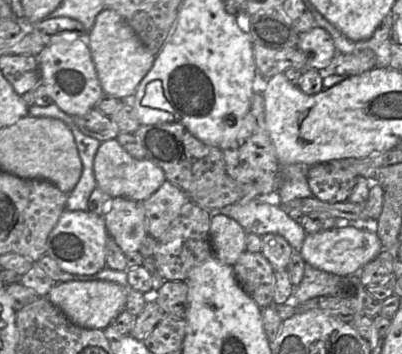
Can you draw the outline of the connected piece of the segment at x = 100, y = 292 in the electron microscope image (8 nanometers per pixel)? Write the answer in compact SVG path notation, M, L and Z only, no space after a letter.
M106 280L56 282L51 287L47 298L58 307L75 325L83 328L104 330L126 309L127 294L130 286Z

